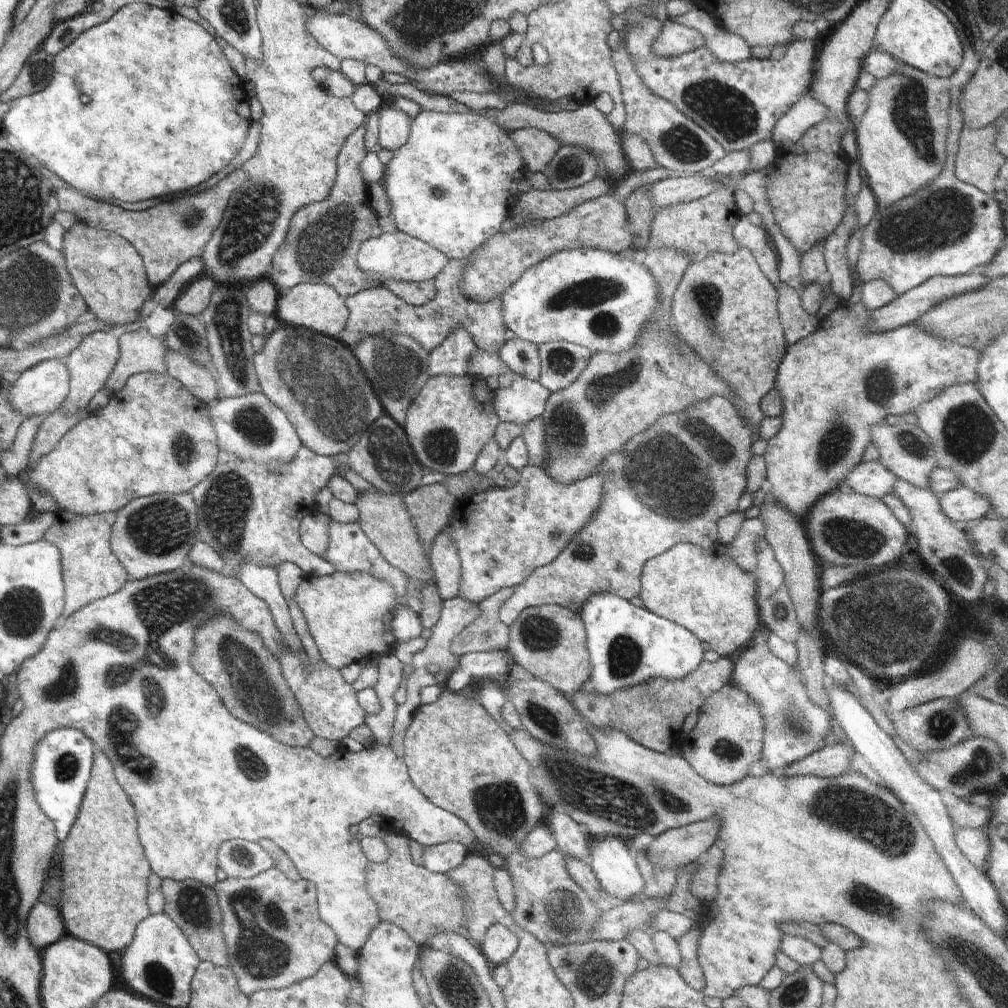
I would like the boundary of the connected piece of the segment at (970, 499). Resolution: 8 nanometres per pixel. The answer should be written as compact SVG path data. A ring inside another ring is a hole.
M964 486L941 494L938 500L945 516L955 523L981 519L993 510L988 495Z

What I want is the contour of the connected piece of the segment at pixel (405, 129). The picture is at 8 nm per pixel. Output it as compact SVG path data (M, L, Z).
M396 107L380 109L378 147L395 151L408 140L413 119Z

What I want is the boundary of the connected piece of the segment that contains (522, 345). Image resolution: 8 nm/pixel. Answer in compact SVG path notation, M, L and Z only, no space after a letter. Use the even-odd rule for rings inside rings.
M516 336L506 341L497 352L500 360L516 375L538 381L541 360L538 345Z

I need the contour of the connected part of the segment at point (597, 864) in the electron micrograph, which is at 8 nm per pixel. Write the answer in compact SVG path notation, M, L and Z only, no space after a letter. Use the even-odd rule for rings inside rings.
M619 837L591 839L587 860L604 892L622 903L642 895L645 885L636 861L628 853L629 844Z

